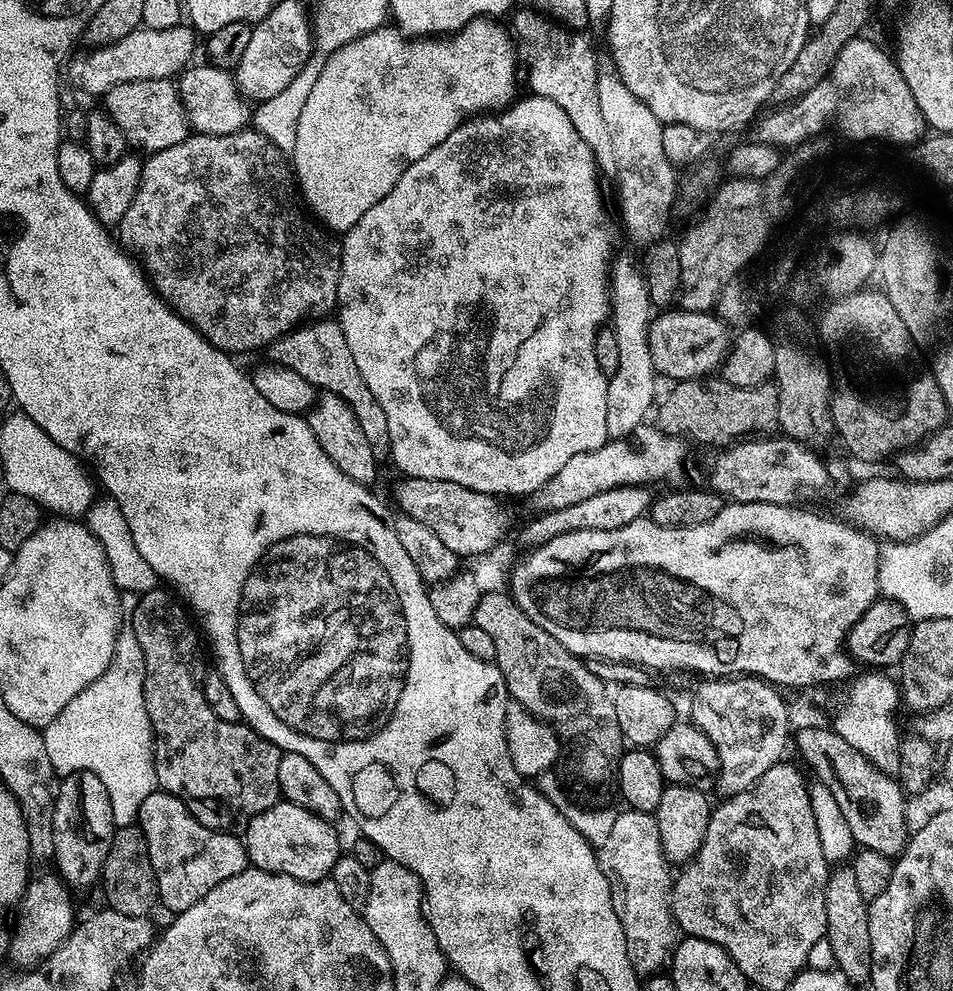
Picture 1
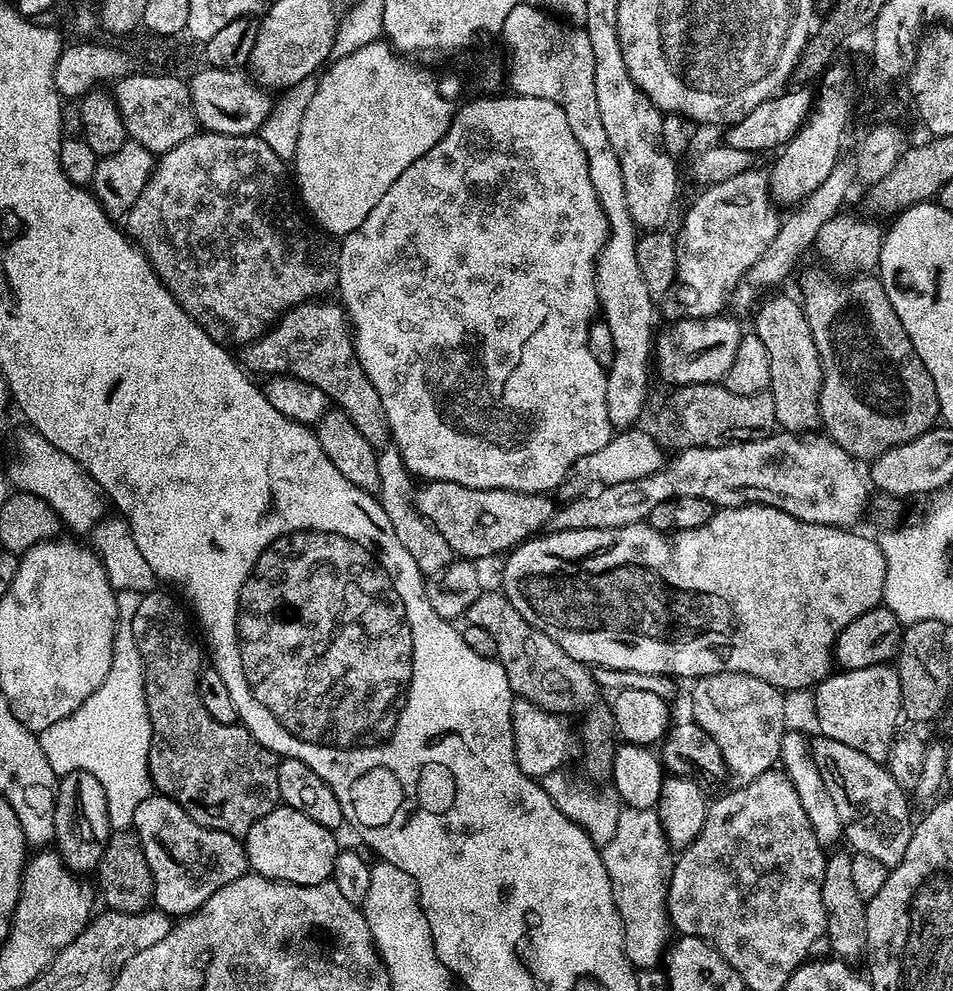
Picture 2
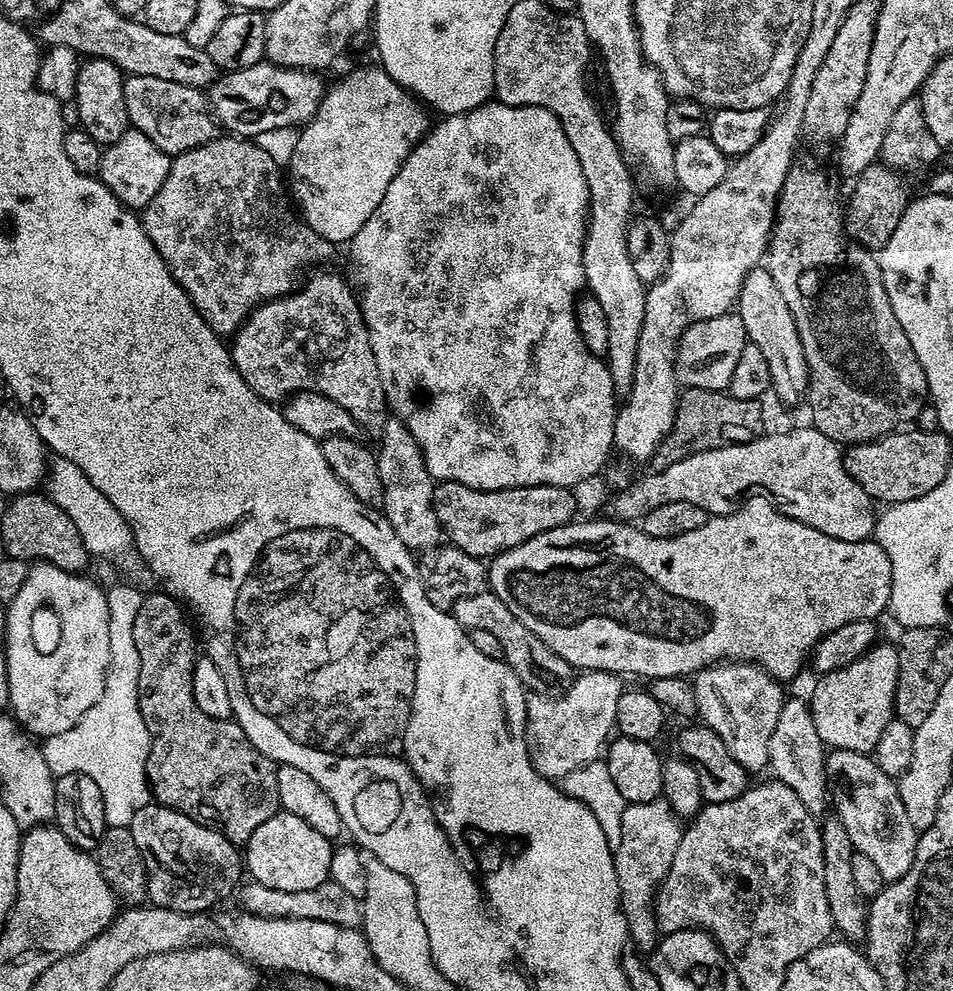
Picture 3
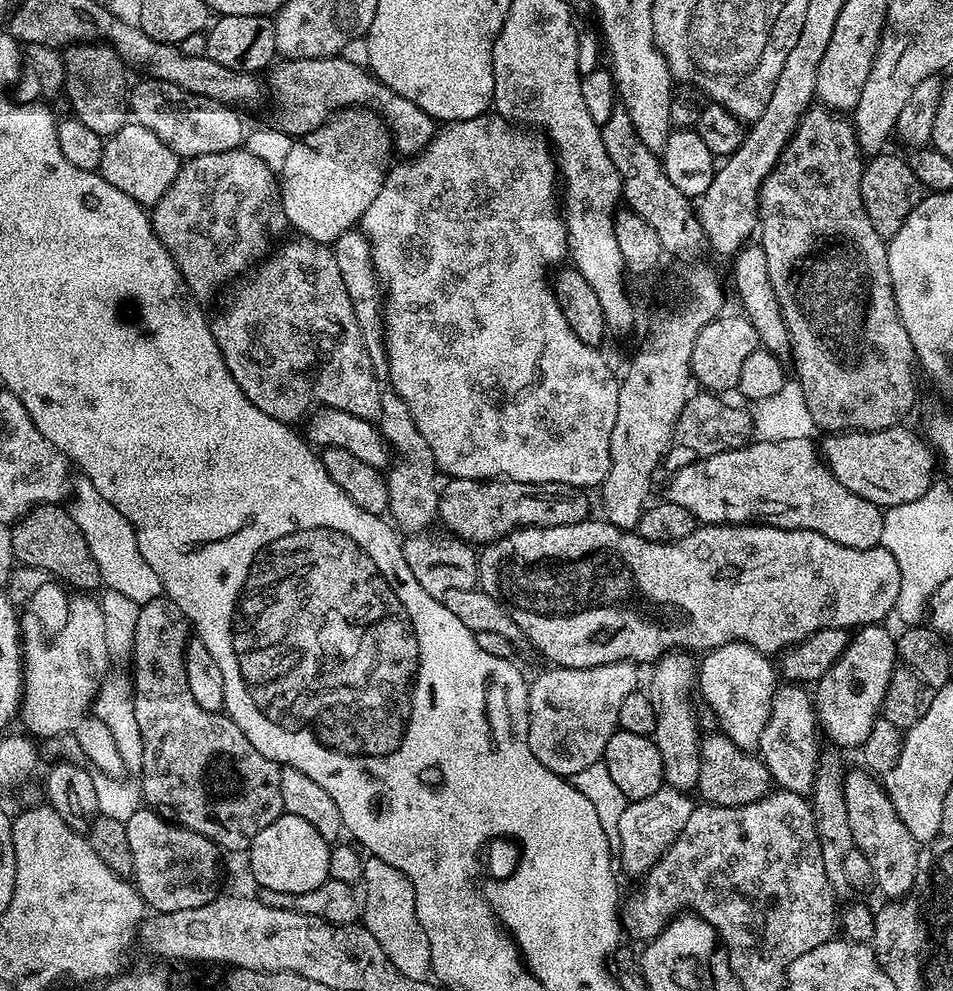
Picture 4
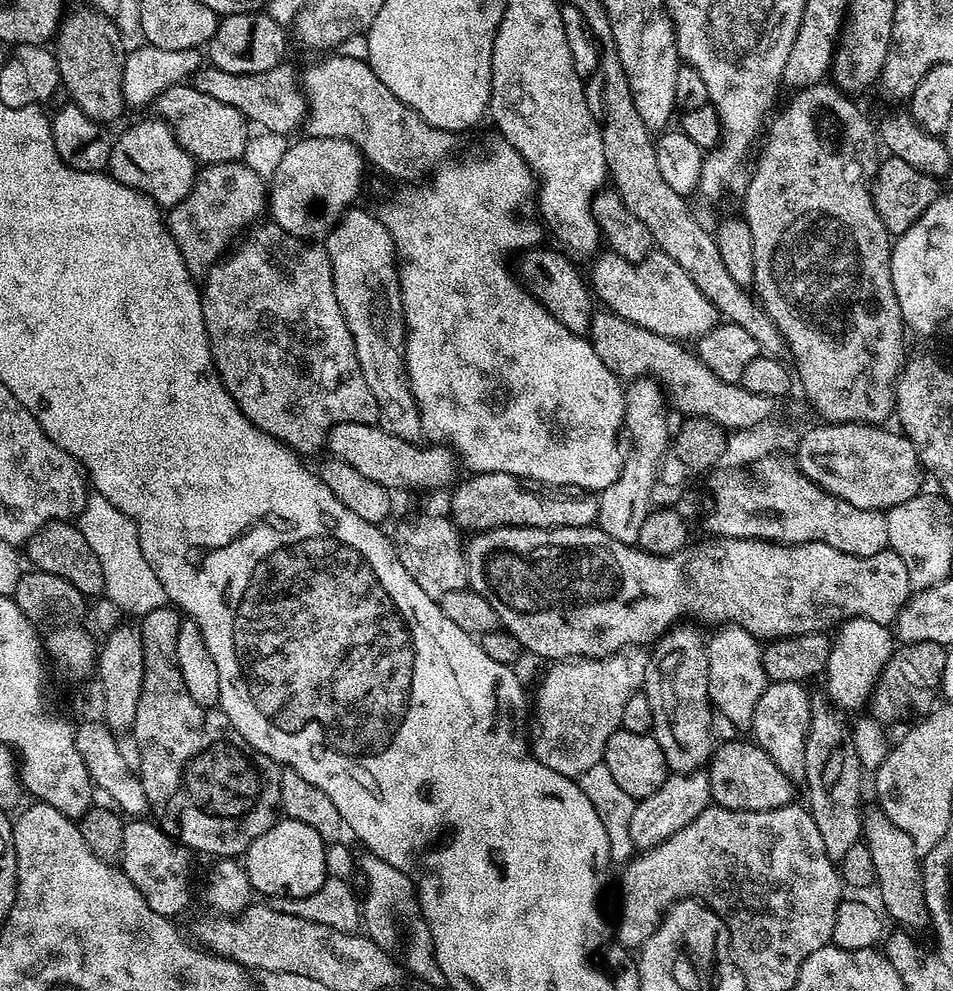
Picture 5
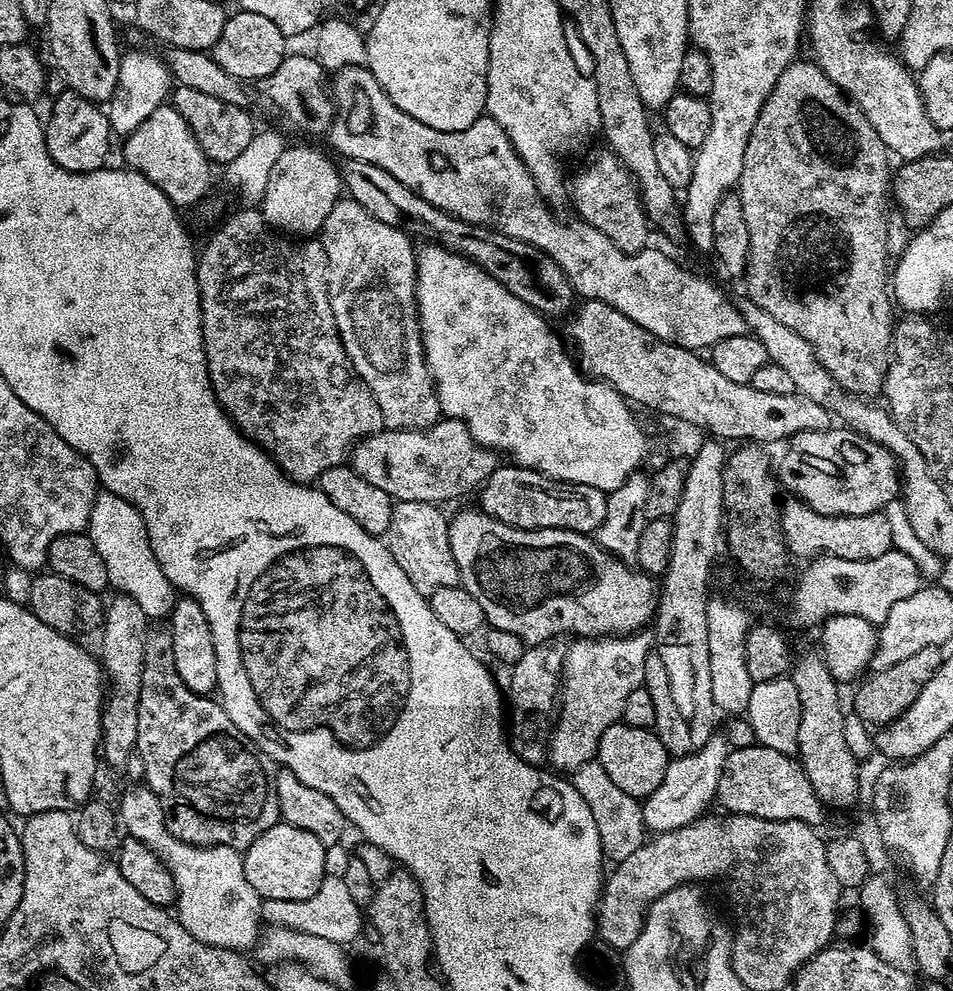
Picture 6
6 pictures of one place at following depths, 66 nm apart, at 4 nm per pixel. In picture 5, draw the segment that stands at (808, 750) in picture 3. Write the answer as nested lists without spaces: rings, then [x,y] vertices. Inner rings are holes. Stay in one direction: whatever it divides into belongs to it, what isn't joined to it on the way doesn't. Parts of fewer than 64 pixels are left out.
[[[769,682],[762,698],[758,698],[754,718],[750,725],[754,743],[774,758],[774,766],[782,770],[793,782],[804,779],[806,770],[806,734],[810,726],[812,701],[807,687],[798,682]],[[756,735],[756,736],[755,736]]]

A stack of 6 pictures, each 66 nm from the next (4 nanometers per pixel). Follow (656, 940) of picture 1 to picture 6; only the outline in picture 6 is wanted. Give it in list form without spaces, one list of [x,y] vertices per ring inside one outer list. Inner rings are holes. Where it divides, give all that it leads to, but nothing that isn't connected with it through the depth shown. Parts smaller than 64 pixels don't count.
[[[712,736],[710,742],[702,746],[702,750],[669,759],[666,778],[662,778],[654,794],[643,797],[642,800],[644,827],[649,833],[678,830],[711,809],[708,807],[716,800],[718,782],[722,778],[722,770],[726,766],[730,751],[730,744],[727,744],[722,736]]]

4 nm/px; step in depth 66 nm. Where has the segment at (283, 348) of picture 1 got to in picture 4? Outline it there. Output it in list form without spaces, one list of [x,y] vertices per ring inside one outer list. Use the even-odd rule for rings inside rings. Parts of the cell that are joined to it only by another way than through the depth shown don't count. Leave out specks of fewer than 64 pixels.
[[[303,238],[295,239],[286,241],[277,252],[275,249],[271,255],[261,260],[251,275],[243,281],[245,284],[237,290],[236,297],[232,300],[232,305],[225,312],[218,313],[216,320],[214,316],[211,321],[214,342],[218,346],[218,350],[222,350],[226,370],[230,370],[234,382],[238,382],[238,386],[242,386],[242,394],[246,394],[246,398],[250,398],[250,402],[254,402],[254,406],[258,406],[258,410],[262,410],[262,414],[268,414],[270,418],[280,420],[284,424],[295,425],[296,420],[301,419],[300,421],[303,421],[310,412],[308,404],[322,408],[346,410],[346,414],[354,414],[363,420],[379,421],[382,414],[381,377],[376,373],[374,366],[370,362],[370,354],[366,350],[362,330],[358,326],[358,318],[354,318],[354,306],[350,302],[350,294],[346,294],[346,282],[342,282],[342,270],[338,270],[336,253],[329,245],[319,244],[314,240],[305,240]]]

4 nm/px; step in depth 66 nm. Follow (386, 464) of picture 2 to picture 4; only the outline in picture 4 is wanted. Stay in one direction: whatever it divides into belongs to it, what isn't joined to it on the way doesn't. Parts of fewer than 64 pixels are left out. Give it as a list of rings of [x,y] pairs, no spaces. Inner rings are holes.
[[[382,391],[382,414],[378,427],[389,449],[394,450],[395,455],[396,452],[400,455],[397,460],[395,457],[394,466],[389,467],[386,472],[390,494],[388,512],[395,527],[404,534],[415,534],[431,529],[440,515],[440,488],[435,480],[435,476],[438,476],[436,459],[426,438],[422,438],[418,426],[414,426],[414,418],[410,410],[406,410],[406,402],[402,402],[402,398],[398,398],[396,392]]]

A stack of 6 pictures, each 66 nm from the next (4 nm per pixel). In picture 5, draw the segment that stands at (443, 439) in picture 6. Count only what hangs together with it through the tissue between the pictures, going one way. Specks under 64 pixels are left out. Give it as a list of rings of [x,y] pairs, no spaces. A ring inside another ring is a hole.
[[[342,422],[334,425],[326,437],[326,448],[337,460],[346,462],[346,466],[354,466],[358,474],[370,478],[370,482],[378,482],[378,486],[386,486],[389,490],[396,488],[445,488],[451,489],[457,483],[456,464],[458,468],[458,457],[451,447],[443,444],[433,443],[432,448],[424,448],[420,444],[411,444],[402,438],[394,438],[386,429],[381,428],[379,423],[362,424],[360,422]]]

